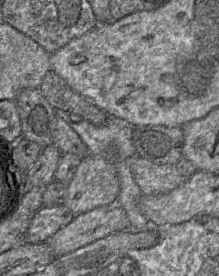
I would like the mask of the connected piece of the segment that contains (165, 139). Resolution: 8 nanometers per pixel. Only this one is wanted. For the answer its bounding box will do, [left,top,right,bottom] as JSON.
[132,125,183,165]

